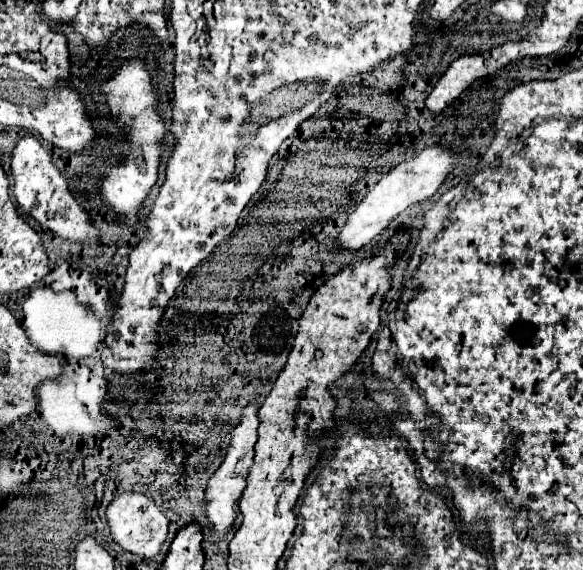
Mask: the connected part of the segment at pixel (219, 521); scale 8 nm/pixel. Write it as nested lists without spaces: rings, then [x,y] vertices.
[[[250,402],[242,408],[242,416],[240,416],[240,424],[234,426],[232,440],[230,440],[230,448],[220,464],[220,468],[212,474],[212,478],[208,480],[208,488],[206,488],[206,514],[212,526],[212,536],[214,540],[224,538],[224,534],[228,532],[228,528],[234,524],[236,520],[236,512],[234,506],[242,496],[244,490],[244,478],[248,474],[248,466],[252,466],[252,454],[254,454],[254,444],[256,444],[256,428],[258,428],[258,402]]]

